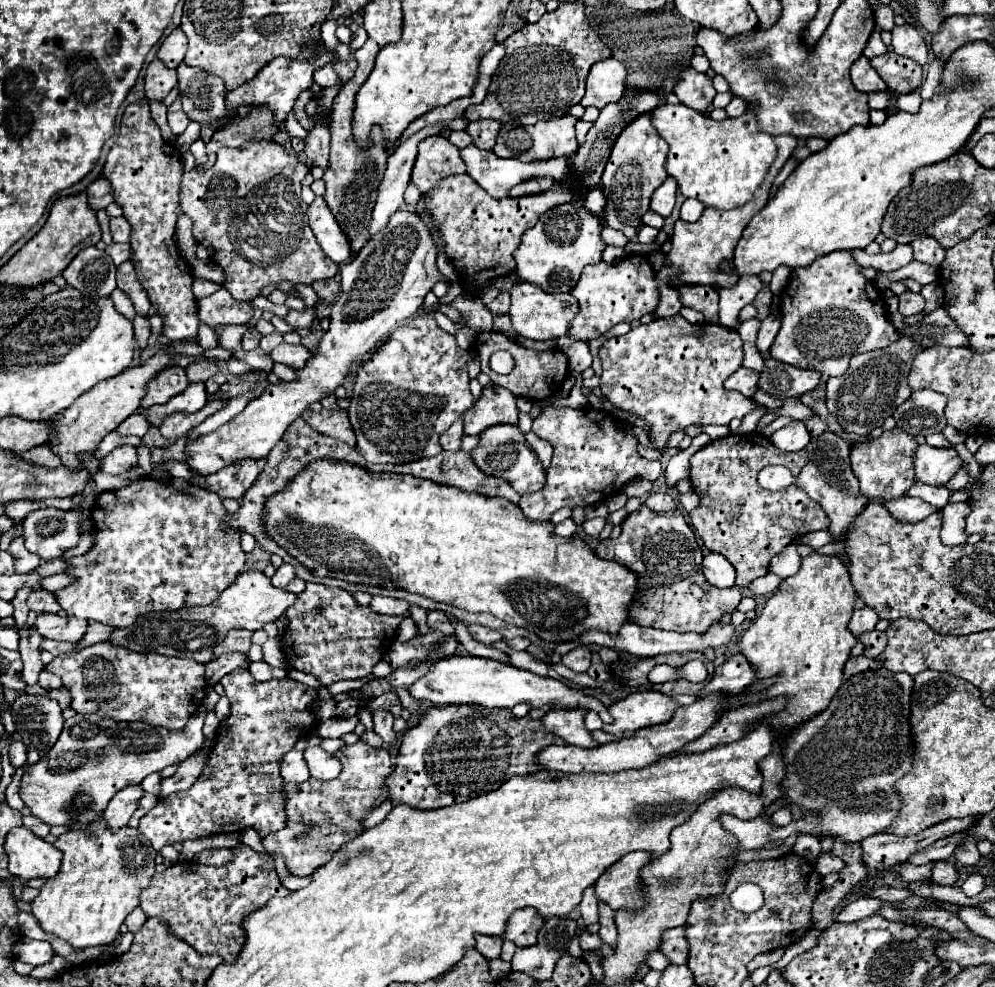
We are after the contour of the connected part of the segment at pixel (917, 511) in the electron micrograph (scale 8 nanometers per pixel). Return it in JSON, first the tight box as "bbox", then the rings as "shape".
{"bbox":[883,496,940,524],"shape":[[[903,496],[903,498],[895,498],[889,502],[883,502],[887,506],[887,510],[891,512],[891,516],[899,522],[907,522],[907,524],[915,524],[923,518],[927,518],[929,514],[940,511],[939,508],[927,504],[921,498],[911,498],[911,496]]]}

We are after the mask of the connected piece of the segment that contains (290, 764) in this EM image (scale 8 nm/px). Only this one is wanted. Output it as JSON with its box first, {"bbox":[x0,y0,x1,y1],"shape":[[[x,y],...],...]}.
{"bbox":[279,750,309,782],"shape":[[[301,750],[287,752],[279,764],[279,770],[285,782],[305,782],[309,778],[309,770],[307,770],[307,764],[303,762]]]}

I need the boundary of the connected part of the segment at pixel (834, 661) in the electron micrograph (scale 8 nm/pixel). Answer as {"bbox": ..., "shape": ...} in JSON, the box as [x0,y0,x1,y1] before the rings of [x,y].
{"bbox":[739,552,857,730],"shape":[[[811,552],[801,558],[799,572],[781,582],[751,628],[741,636],[739,652],[755,666],[757,678],[779,676],[763,698],[789,696],[787,708],[769,718],[777,730],[795,728],[807,716],[823,712],[843,684],[843,662],[847,662],[851,648],[857,644],[857,638],[847,626],[855,598],[857,590],[843,560],[835,554],[823,556]]]}

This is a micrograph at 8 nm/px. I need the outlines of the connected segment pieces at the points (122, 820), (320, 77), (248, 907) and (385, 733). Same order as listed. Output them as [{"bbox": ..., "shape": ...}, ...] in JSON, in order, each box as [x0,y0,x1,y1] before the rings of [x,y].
[{"bbox":[103,786,143,832],"shape":[[[127,786],[127,788],[119,790],[119,794],[115,794],[115,798],[111,798],[109,806],[103,812],[103,818],[105,818],[111,832],[127,826],[129,818],[137,810],[137,800],[141,796],[143,796],[141,786]]]},{"bbox":[313,62,339,88],"shape":[[[329,62],[329,64],[321,66],[321,68],[317,68],[315,74],[313,74],[315,84],[319,84],[321,88],[325,88],[325,86],[335,86],[335,84],[339,82],[339,78],[337,78],[333,66],[335,66],[335,62]]]},{"bbox":[141,844,287,964],"shape":[[[239,844],[235,846],[235,856],[231,862],[213,868],[213,866],[199,866],[193,862],[177,862],[163,872],[157,872],[151,880],[151,886],[141,894],[141,908],[149,918],[161,918],[167,922],[167,928],[181,938],[183,942],[191,944],[201,954],[219,954],[223,962],[233,964],[245,942],[245,930],[241,928],[243,918],[249,916],[253,910],[263,908],[273,896],[287,896],[287,888],[283,888],[277,872],[273,868],[267,870],[267,854],[259,854],[253,848]]]},{"bbox":[373,712,397,744],"shape":[[[391,712],[387,714],[373,714],[373,722],[375,722],[375,732],[383,738],[385,744],[393,744],[397,740],[397,732],[393,730],[393,716]]]}]

